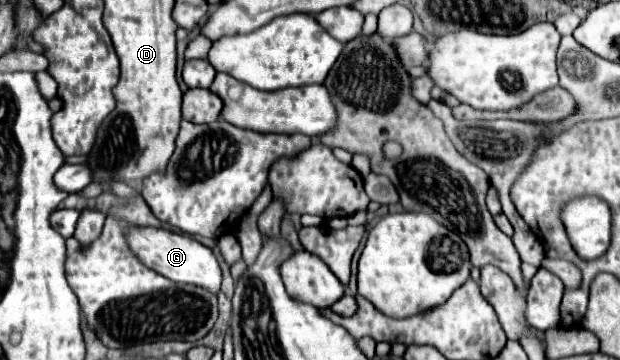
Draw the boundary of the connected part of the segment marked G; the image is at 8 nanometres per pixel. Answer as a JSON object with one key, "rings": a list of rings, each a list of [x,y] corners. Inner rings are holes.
{"rings":[[[132,227],[128,231],[128,245],[146,267],[164,275],[166,279],[176,281],[176,283],[196,285],[196,287],[202,287],[214,295],[220,291],[220,285],[222,285],[220,265],[212,253],[212,249],[198,243],[196,239],[186,237],[186,235],[178,235],[178,233],[172,233],[166,229]]]}

